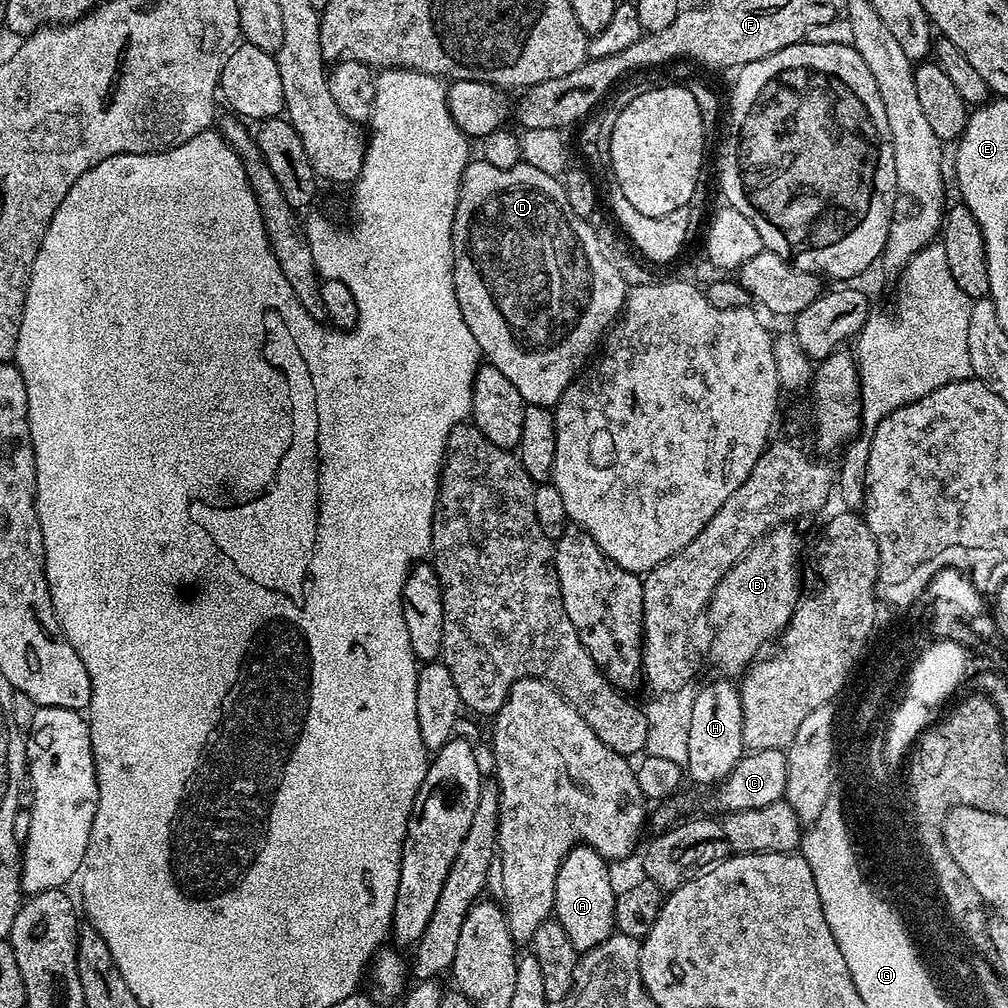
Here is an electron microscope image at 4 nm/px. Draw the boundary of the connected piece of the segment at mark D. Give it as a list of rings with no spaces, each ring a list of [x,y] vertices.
[[[483,158],[469,162],[458,190],[452,240],[456,301],[483,359],[510,378],[525,405],[552,408],[624,311],[629,286],[602,258],[587,219],[570,210],[563,183],[523,162],[509,168],[490,166]]]

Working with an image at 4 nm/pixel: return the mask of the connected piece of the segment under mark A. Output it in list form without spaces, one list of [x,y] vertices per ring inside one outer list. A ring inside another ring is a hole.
[[[577,844],[566,854],[562,866],[558,870],[556,879],[556,907],[554,909],[554,919],[560,923],[562,930],[566,930],[566,938],[574,942],[577,950],[587,950],[606,942],[608,936],[613,935],[615,924],[615,898],[617,889],[612,889],[612,876],[608,873],[609,861],[598,855],[594,849],[586,847],[584,844]]]

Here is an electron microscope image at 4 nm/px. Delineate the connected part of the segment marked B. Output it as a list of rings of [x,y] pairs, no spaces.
[[[777,526],[759,542],[752,545],[746,555],[741,556],[733,568],[718,582],[712,591],[707,611],[716,619],[716,637],[712,640],[712,660],[721,668],[721,673],[736,678],[757,659],[760,647],[768,639],[782,633],[802,599],[800,592],[800,572],[796,569],[796,532],[792,526]]]

